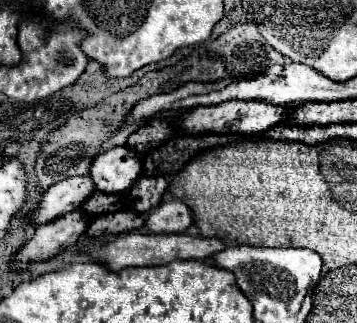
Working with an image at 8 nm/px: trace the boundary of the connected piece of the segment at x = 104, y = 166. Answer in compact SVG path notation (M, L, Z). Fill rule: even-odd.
M128 144L116 146L96 158L90 174L98 190L122 192L128 190L140 178L142 158Z

